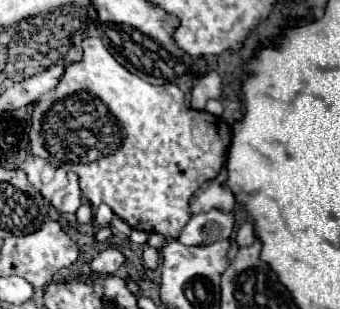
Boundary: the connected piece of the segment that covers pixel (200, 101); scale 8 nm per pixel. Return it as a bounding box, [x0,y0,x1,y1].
[189,72,221,110]

